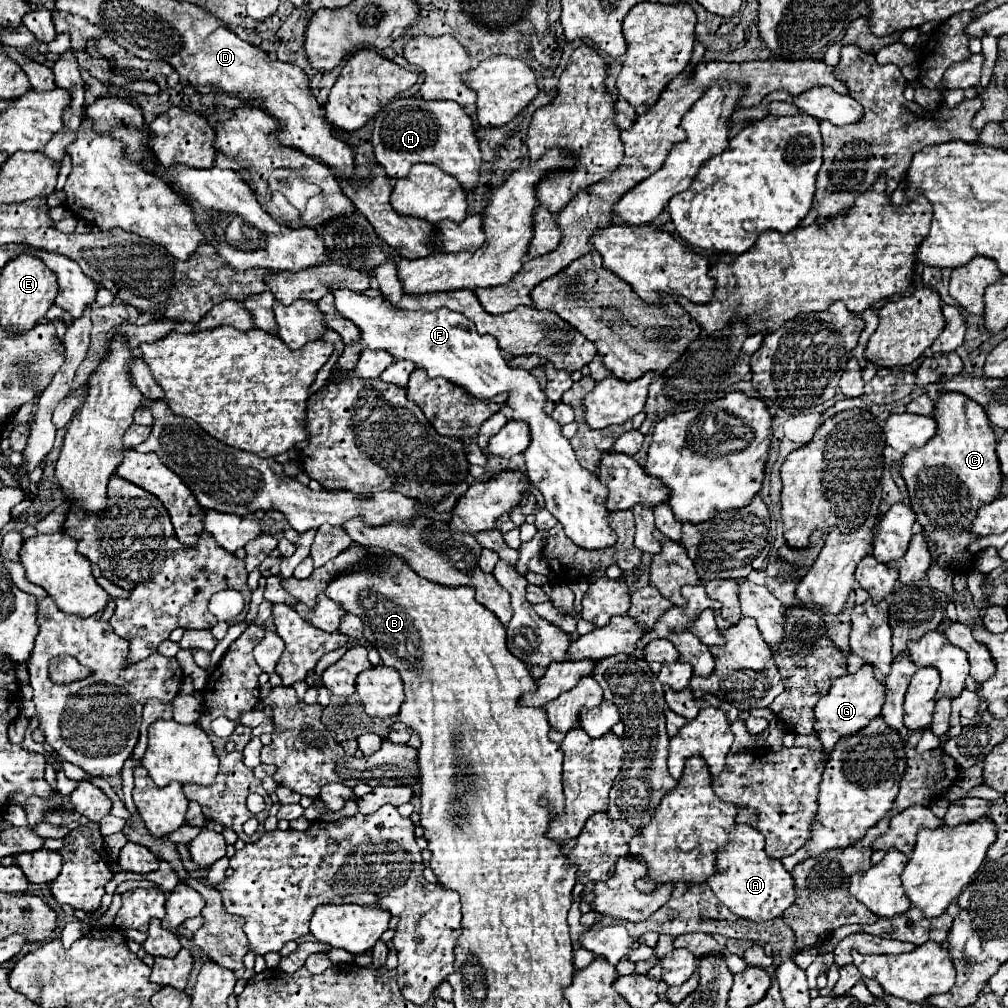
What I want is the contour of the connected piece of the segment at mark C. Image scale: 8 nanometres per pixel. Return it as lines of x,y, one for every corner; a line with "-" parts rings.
939,393
933,417
939,431
925,447
905,453
901,459
901,477
907,483
911,509
917,515
917,523
935,541
939,563
967,573
973,565
965,547
977,539
969,531
969,525
981,505
987,505
999,497
1003,483
995,455
995,433
985,409
963,393

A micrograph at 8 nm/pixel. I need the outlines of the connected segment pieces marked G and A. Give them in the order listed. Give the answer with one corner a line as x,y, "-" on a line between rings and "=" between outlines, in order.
863,665
855,675
845,675
833,681
829,693
825,697
821,697
815,705
815,733
819,735
819,743
823,745
823,753
825,753
825,761
829,759
829,753
833,751
833,747
837,745
837,741
841,737
853,735
859,729
867,727
867,723
871,719
875,719
881,713
885,701
885,685
875,681
873,677
873,667
=
735,823
729,843
725,847
719,847
719,851
715,853
715,875
707,879
707,885
719,897
719,901
735,915
759,923
779,917
787,907
795,903
795,887
791,873
787,873
779,859
767,857
765,839
757,829

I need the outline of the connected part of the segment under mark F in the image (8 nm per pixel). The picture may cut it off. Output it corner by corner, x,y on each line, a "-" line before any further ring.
331,289
331,293
335,297
335,309
339,311
339,315
343,315
345,319
353,321
359,327
361,341
367,349
383,349
383,351
391,353
395,359
413,361
417,367
423,367
429,377
445,377
451,383
463,387
469,395
473,395
477,399
491,399
491,395
509,393
509,399
505,405
509,405
513,409
513,419
525,421
531,427
531,445
525,451
525,465
527,465
529,481
545,497
545,509
563,525
565,535
575,545
579,545
583,549
605,549
617,541
617,535
609,527
609,519
607,519
609,517
609,511
605,507
607,493
609,493
607,487
599,481
599,477
595,473
591,473
579,465
571,443
561,435
561,425
555,423
555,419
551,419
545,413
545,409
543,409
545,407
545,393
543,393
541,385
537,383
537,379
529,371
509,367
501,355
501,349
497,347
497,341
491,335
477,335
475,325
467,317
463,317
455,311
447,311
447,309
401,311
401,309
385,305
383,297
367,297
363,293
349,291
349,289

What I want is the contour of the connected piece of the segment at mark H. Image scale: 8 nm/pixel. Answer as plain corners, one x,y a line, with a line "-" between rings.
397,97
373,119
373,153
389,177
405,177
411,165
431,163
457,177
465,191
477,187
481,151
471,117
453,101
425,101
421,97

